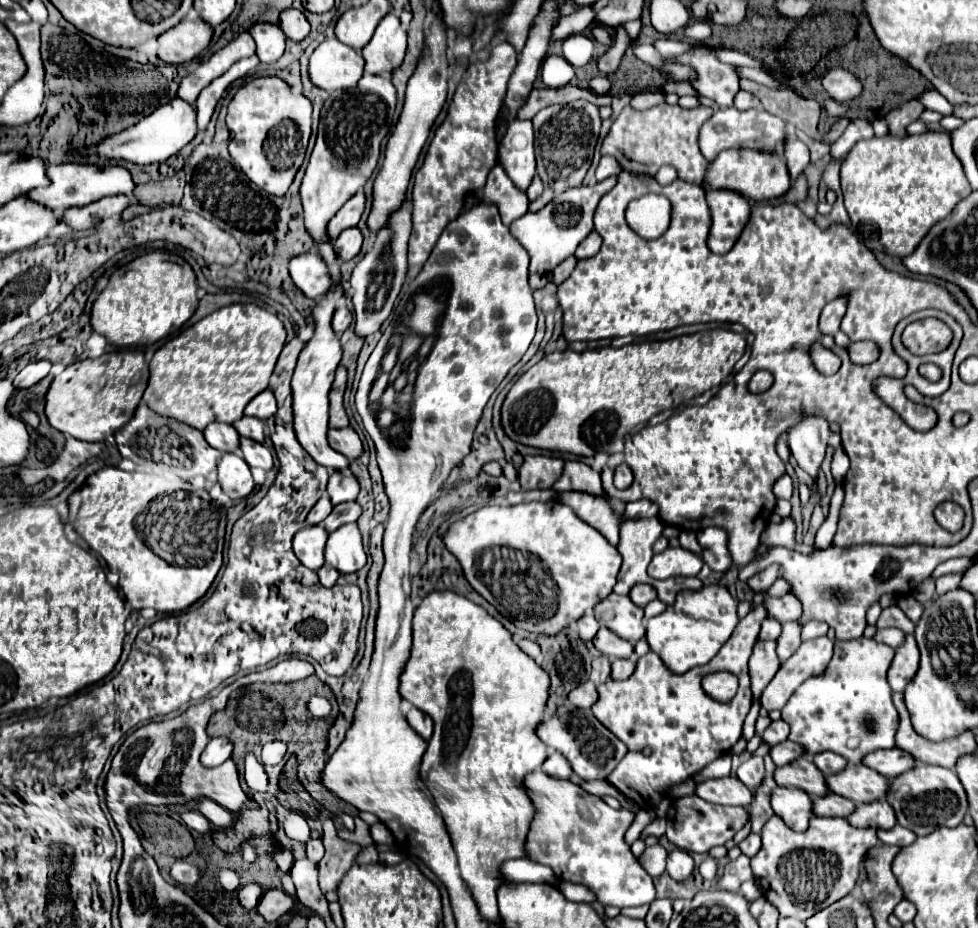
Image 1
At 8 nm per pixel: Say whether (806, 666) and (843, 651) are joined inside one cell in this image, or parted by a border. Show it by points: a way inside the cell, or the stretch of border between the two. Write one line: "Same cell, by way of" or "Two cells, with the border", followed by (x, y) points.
Two cells, with the border (781, 710), (788, 703), (790, 696), (800, 687), (800, 684), (803, 684), (810, 676), (820, 675), (824, 672), (828, 662), (832, 659), (835, 642)

